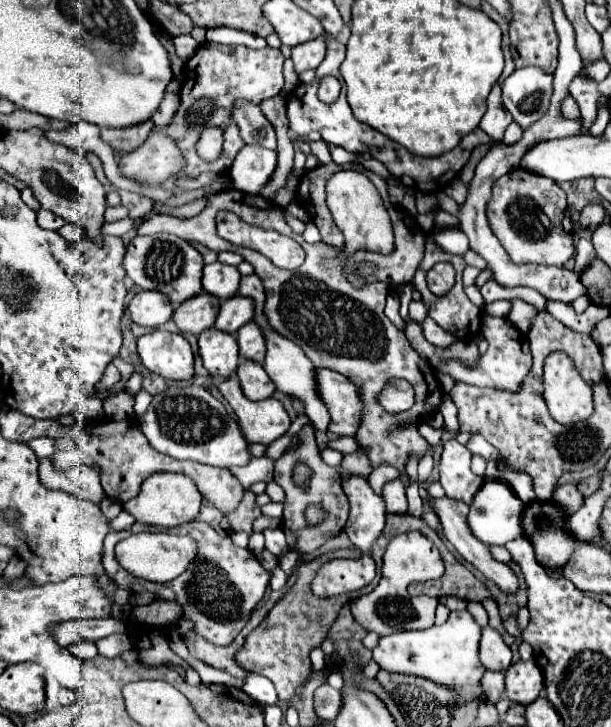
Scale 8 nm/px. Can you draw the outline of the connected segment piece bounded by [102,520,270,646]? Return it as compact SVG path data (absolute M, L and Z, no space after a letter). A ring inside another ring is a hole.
M192 520L192 522L186 522L186 524L170 530L174 534L188 534L196 542L198 556L192 560L192 564L188 564L186 572L182 572L178 578L174 578L172 582L166 582L166 584L142 582L142 580L136 580L136 576L132 576L130 572L126 572L114 558L114 546L122 538L126 538L130 534L138 534L138 532L152 532L152 528L144 526L140 522L134 522L130 526L130 530L108 532L108 536L104 540L104 556L102 556L102 564L108 572L108 576L120 588L124 588L132 594L152 592L156 596L156 600L178 602L182 606L182 618L194 624L192 630L198 636L202 636L204 640L208 640L216 646L228 646L250 620L256 604L264 598L266 586L270 580L270 574L266 576L266 570L262 568L262 564L258 562L254 552L250 552L248 548L238 548L230 536L220 536L210 524Z

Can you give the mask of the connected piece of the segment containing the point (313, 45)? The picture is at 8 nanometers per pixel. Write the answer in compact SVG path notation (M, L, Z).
M314 38L308 40L306 44L298 44L292 48L292 62L294 62L294 70L296 74L304 72L304 70L316 70L318 64L324 60L324 52L326 52L326 44L322 38Z

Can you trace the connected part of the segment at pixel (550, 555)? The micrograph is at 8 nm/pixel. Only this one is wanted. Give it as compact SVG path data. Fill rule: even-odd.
M544 500L528 504L522 526L526 538L534 544L536 560L544 568L562 568L568 562L576 540L568 534L564 512L558 506Z

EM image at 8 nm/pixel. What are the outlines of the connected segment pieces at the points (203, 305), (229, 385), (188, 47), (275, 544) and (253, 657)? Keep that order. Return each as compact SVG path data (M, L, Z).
M200 292L198 296L182 302L174 310L174 322L180 332L190 332L190 334L200 334L206 328L214 326L214 320L218 316L220 300L208 292Z
M236 378L224 380L218 390L238 416L240 430L250 444L260 442L268 446L286 434L290 418L278 400L266 398L260 402L250 402L246 396L242 396L242 388Z
M182 34L182 36L174 38L174 48L176 48L176 54L182 60L188 60L190 56L194 56L194 52L198 48L198 42L190 34Z
M266 528L264 536L266 536L266 550L270 550L276 558L288 552L288 542L282 528Z
M348 548L348 550L328 552L310 562L302 562L298 566L298 576L296 576L294 586L274 604L274 608L268 612L268 616L260 622L258 628L254 628L248 634L244 646L236 652L236 662L244 670L258 672L258 674L266 676L268 680L272 680L272 684L276 686L278 698L282 702L288 702L294 696L294 688L310 674L310 652L320 646L320 642L324 640L332 622L336 620L340 608L356 598L356 592L352 592L352 596L350 594L330 596L330 598L314 596L310 592L310 582L312 582L316 570L332 558L360 558L360 556L362 556L362 552L358 548Z

